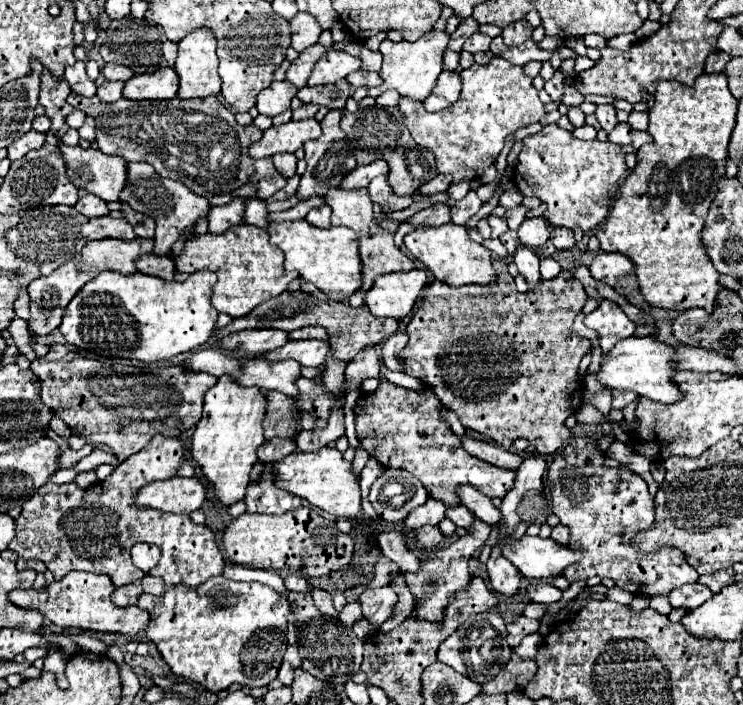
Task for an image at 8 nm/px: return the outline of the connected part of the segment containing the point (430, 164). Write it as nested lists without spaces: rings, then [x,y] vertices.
[[[371,106],[371,108],[359,108],[353,114],[347,112],[341,120],[341,128],[355,142],[357,164],[369,164],[377,158],[383,158],[389,164],[389,168],[391,168],[389,186],[393,188],[395,194],[411,196],[413,192],[417,192],[417,188],[421,184],[425,184],[437,176],[435,156],[429,150],[425,150],[413,142],[409,130],[401,122],[401,112],[397,112],[397,108]]]

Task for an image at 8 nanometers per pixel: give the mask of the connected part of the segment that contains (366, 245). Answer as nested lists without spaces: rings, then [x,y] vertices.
[[[331,188],[325,194],[325,200],[333,208],[331,224],[343,224],[359,234],[359,250],[361,250],[362,261],[361,291],[370,289],[377,276],[389,274],[389,272],[409,272],[415,268],[413,260],[401,248],[395,246],[393,234],[373,220],[373,202],[367,196],[367,188],[361,188],[361,190]]]

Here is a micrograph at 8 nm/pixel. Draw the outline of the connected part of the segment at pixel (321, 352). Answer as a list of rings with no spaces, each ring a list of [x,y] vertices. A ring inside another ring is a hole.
[[[289,340],[285,346],[271,350],[267,358],[271,362],[277,360],[297,360],[301,366],[321,366],[329,352],[327,340]]]

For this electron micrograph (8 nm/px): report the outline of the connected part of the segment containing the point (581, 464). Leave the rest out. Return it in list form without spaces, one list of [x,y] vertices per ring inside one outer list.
[[[579,438],[573,446],[567,444],[559,454],[555,454],[553,462],[547,468],[547,484],[551,488],[551,504],[553,504],[553,512],[559,516],[561,524],[565,524],[571,530],[571,540],[569,546],[571,548],[583,548],[585,556],[575,562],[569,564],[569,568],[565,568],[563,576],[573,582],[573,580],[587,580],[591,576],[601,576],[601,578],[613,578],[615,584],[623,590],[629,590],[633,594],[669,594],[673,588],[679,588],[683,584],[693,584],[697,582],[699,574],[695,572],[695,568],[691,568],[683,556],[683,552],[677,552],[675,548],[657,548],[657,552],[653,552],[653,556],[645,556],[643,552],[637,552],[637,548],[633,548],[633,536],[637,536],[637,532],[649,530],[653,526],[655,520],[655,504],[653,498],[647,492],[647,484],[645,480],[641,480],[641,476],[629,472],[629,470],[617,470],[617,468],[609,468],[603,464],[605,460],[605,452],[599,450],[597,446],[597,438]]]

